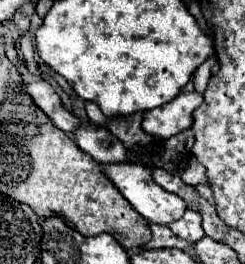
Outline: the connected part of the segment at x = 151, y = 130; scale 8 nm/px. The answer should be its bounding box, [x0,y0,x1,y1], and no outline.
[141,92,203,140]

